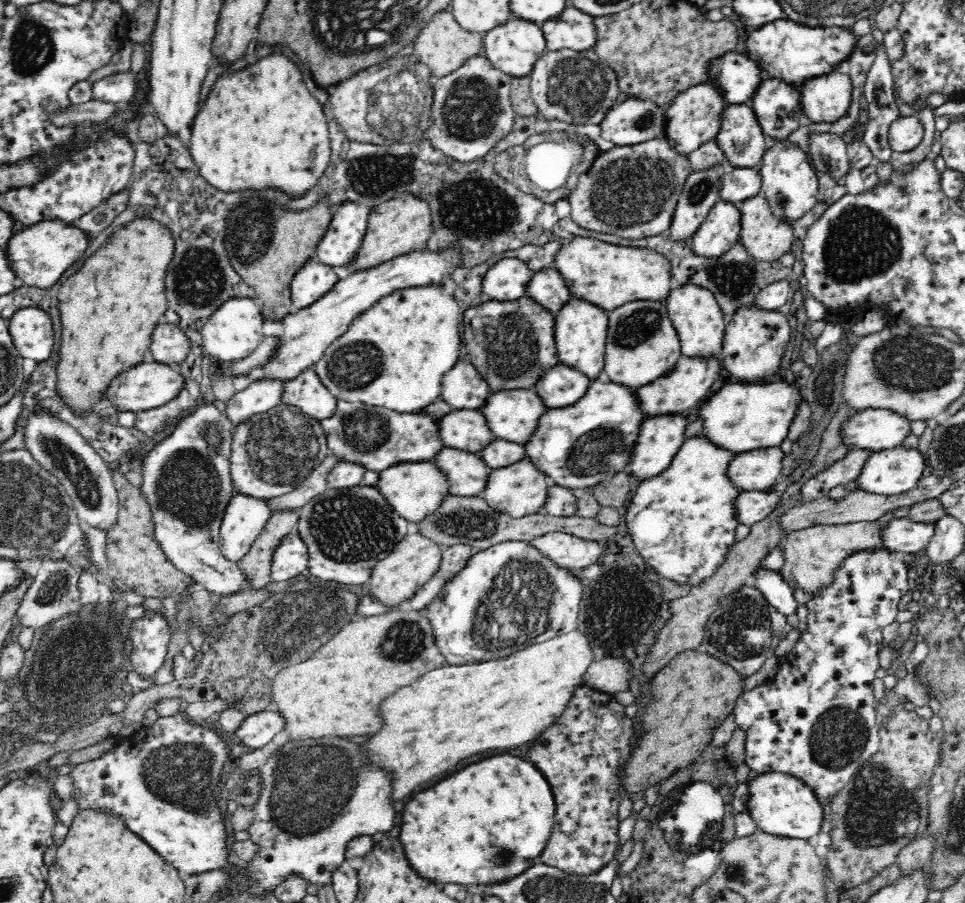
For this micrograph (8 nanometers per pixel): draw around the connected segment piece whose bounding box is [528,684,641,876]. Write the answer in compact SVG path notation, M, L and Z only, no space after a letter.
M584 684L576 688L575 696L568 704L568 708L560 716L558 722L552 725L540 738L536 740L536 746L528 750L528 756L536 766L548 776L548 782L552 784L554 796L556 796L556 828L552 830L552 836L540 854L540 862L546 866L557 868L566 874L578 876L592 876L600 872L604 866L608 866L616 852L622 848L620 843L620 801L624 797L623 775L624 770L631 763L635 747L638 746L641 731L634 725L627 715L620 717L620 724L612 732L604 732L600 728L600 704L610 706L612 710L624 710L624 704L620 704L611 694L600 693L589 689Z

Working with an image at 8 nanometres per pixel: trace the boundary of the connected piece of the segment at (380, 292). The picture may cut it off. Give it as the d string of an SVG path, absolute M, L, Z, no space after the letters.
M426 244L424 248L400 253L373 267L353 271L311 307L294 310L284 318L279 352L276 352L272 362L264 367L257 377L278 377L286 382L307 368L314 367L324 356L328 346L348 332L355 319L386 296L406 288L444 286L444 282L450 280L458 270L464 270L464 276L469 276L468 272L472 272L472 267L466 268L464 257L466 256L463 256L463 246L460 244L448 245L441 249L432 249Z

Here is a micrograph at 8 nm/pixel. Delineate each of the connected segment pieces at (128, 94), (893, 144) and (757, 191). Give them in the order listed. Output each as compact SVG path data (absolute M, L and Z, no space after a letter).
M131 71L117 72L106 76L96 82L92 82L91 100L98 102L117 104L129 101L136 94L140 81Z
M917 115L897 118L889 128L889 145L894 152L910 152L923 141L924 125Z
M735 168L724 179L720 198L740 204L751 196L761 195L763 179L757 168Z

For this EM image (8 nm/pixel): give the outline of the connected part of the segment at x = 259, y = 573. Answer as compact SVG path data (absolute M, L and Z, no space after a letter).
M300 508L272 511L264 530L252 543L250 550L238 561L244 573L250 577L254 589L272 585L271 566L274 552L282 544L284 537L292 532L292 528L297 528L298 520Z

